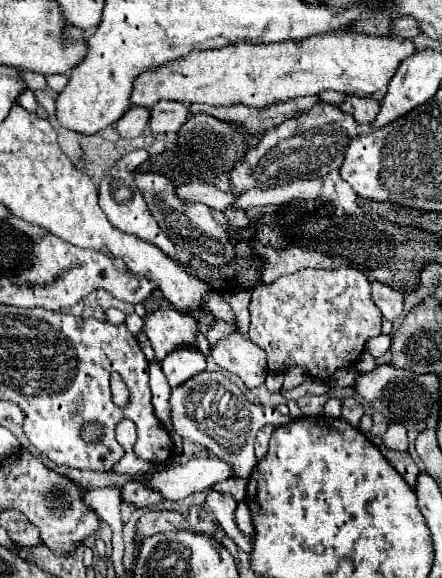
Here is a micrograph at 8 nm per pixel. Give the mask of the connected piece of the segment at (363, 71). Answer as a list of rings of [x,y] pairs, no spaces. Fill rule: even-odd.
[[[339,32],[311,36],[299,42],[235,44],[207,52],[191,52],[185,60],[171,62],[155,72],[147,72],[147,76],[139,76],[139,80],[135,80],[131,104],[153,108],[159,100],[177,100],[213,106],[229,106],[237,102],[247,106],[267,106],[275,100],[319,94],[321,90],[335,90],[381,102],[399,64],[413,56],[415,50],[417,48],[411,40],[399,42],[387,36]]]

